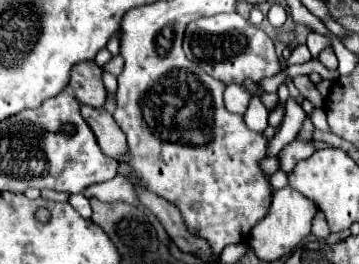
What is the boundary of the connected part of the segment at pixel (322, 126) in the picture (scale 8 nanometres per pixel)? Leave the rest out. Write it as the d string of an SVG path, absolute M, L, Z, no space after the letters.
M314 107L314 111L310 113L310 119L312 119L312 123L314 123L316 129L320 129L320 131L330 131L330 129L328 129L328 123L326 123L326 113L324 113L322 107Z

